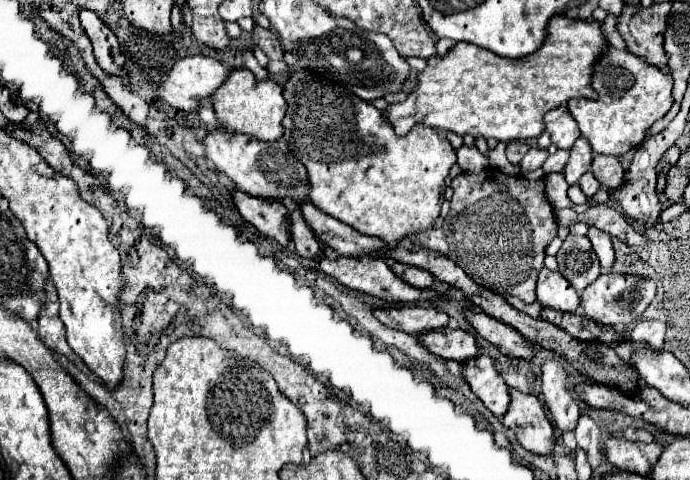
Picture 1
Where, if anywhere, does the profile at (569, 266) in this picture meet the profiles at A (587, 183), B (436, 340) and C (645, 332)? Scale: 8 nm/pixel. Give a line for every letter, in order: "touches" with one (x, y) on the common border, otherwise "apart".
A: apart
B: apart
C: apart

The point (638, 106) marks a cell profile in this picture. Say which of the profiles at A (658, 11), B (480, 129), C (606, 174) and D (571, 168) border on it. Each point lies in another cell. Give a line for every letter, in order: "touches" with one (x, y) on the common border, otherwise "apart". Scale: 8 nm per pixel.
A: touches (645, 60)
B: touches (590, 81)
C: touches (607, 154)
D: touches (588, 144)

